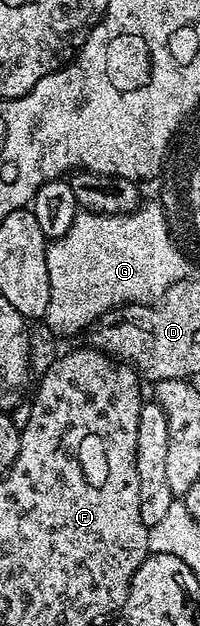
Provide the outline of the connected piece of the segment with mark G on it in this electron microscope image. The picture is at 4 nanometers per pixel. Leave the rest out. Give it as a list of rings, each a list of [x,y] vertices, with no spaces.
[[[147,207],[133,216],[128,212],[80,211],[66,234],[48,243],[47,265],[49,310],[45,317],[45,328],[56,337],[77,335],[79,328],[86,329],[110,308],[118,308],[120,304],[152,303],[163,293],[165,283],[179,277],[182,270],[180,256],[172,251],[168,243],[163,218],[157,207]]]

